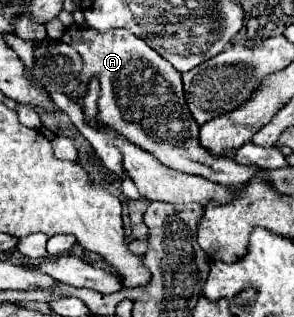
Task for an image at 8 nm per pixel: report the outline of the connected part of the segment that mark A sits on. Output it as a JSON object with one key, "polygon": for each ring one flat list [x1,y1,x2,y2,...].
{"polygon":[[86,22,70,26,62,40,78,50,84,60,82,84,76,90,76,96,84,96,90,76,100,80,100,122,116,128,132,144,152,152,160,162,174,170,198,174,218,184,240,184,240,180,248,180,248,176,252,176,252,172,248,172,242,164,236,164,228,156,212,156,212,152,200,144,200,126,186,106,180,72,176,72,172,64,158,56,144,40,128,30,108,30,100,34]]}

